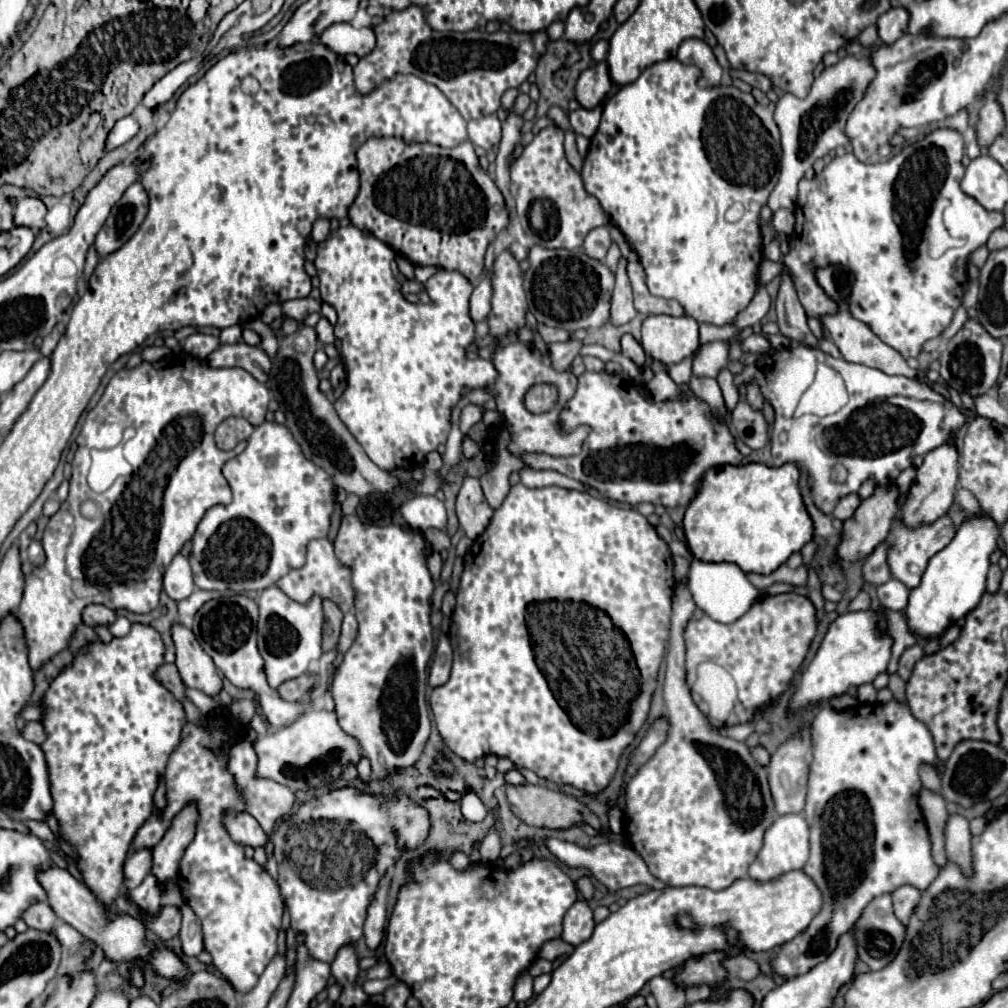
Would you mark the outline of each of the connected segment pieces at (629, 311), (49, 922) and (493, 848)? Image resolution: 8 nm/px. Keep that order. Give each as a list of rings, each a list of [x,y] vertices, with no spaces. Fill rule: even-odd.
[[[621,258],[615,272],[615,292],[611,300],[611,324],[625,324],[633,320],[637,314],[633,306],[633,294],[631,284],[627,278],[627,258]]]
[[[37,902],[37,904],[29,906],[23,912],[23,920],[27,922],[29,928],[37,928],[37,930],[51,932],[55,928],[57,916],[55,916],[55,912],[51,910],[51,906],[47,902]]]
[[[495,828],[483,838],[479,852],[481,852],[481,862],[485,862],[485,864],[499,858],[499,852],[501,852],[501,840],[499,840],[499,834],[497,834]]]

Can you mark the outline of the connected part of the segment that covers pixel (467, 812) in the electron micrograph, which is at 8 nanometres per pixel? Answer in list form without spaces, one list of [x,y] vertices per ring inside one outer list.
[[[467,788],[465,794],[463,794],[463,800],[461,800],[461,814],[471,820],[471,822],[481,822],[487,814],[487,808],[483,806],[481,798],[471,790]]]

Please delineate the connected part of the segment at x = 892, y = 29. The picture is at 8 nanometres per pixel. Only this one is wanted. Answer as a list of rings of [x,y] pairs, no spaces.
[[[891,8],[877,20],[881,40],[893,44],[907,32],[907,24],[909,24],[909,12],[905,8]]]

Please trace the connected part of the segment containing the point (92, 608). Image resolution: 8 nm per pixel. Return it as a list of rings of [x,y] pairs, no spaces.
[[[89,604],[85,610],[83,610],[83,622],[89,624],[89,626],[95,626],[95,624],[103,624],[103,626],[109,626],[113,620],[115,620],[115,610],[109,610],[105,608],[103,604]]]

